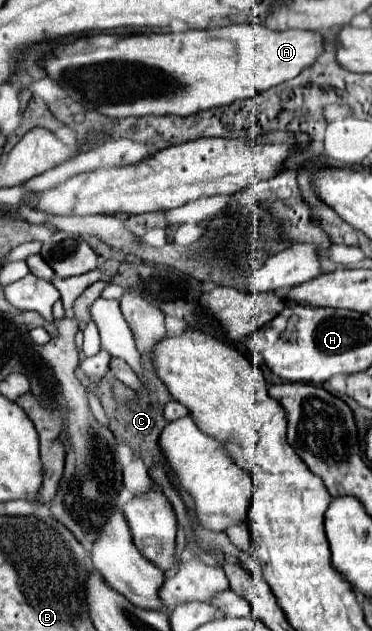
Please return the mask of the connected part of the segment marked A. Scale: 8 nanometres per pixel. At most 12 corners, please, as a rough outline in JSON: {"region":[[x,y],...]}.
{"region":[[306,29],[92,35],[42,65],[112,119],[192,115],[294,79]]}

